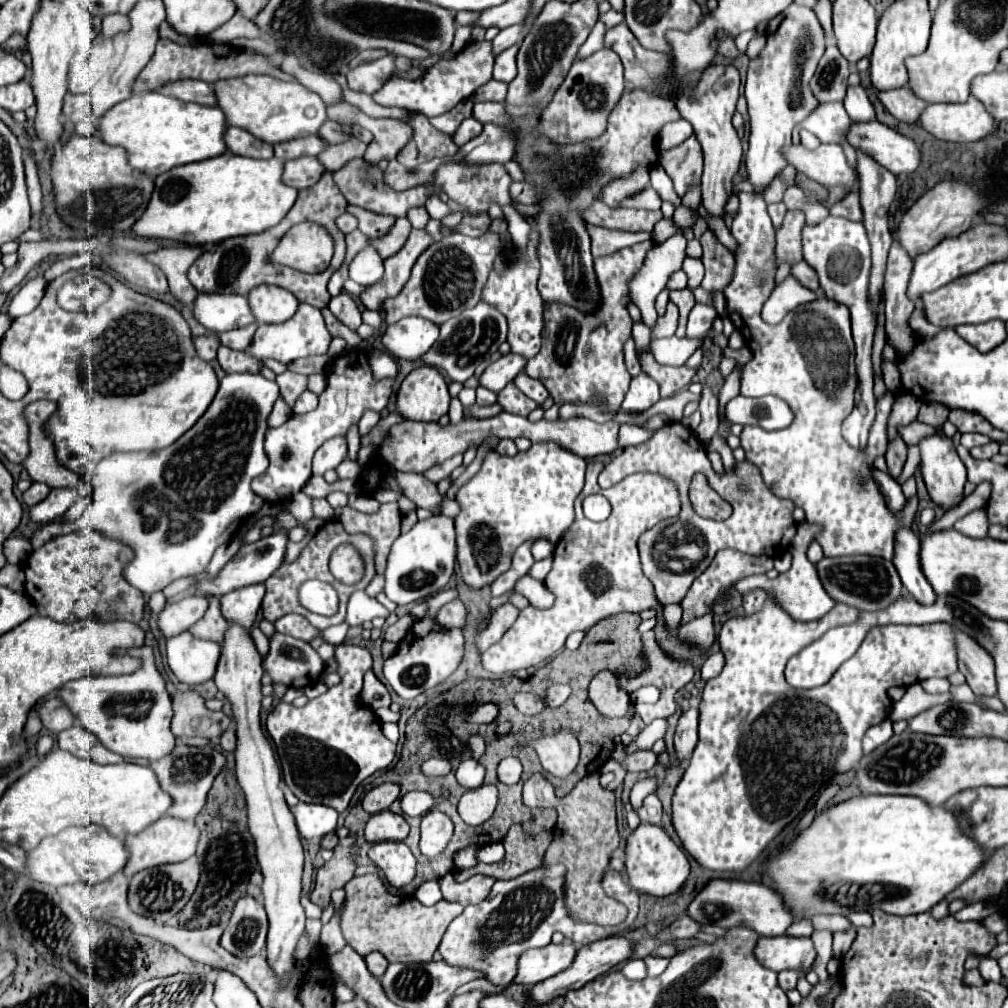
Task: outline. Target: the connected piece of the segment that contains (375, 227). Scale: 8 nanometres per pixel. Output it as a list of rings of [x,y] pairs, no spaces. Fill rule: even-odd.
[[[348,206],[346,212],[350,212],[352,216],[358,218],[358,230],[362,230],[362,234],[366,236],[372,236],[372,238],[378,238],[378,236],[384,236],[390,226],[394,224],[394,218],[390,216],[380,216],[380,214],[374,214],[370,210],[364,210],[360,206]]]

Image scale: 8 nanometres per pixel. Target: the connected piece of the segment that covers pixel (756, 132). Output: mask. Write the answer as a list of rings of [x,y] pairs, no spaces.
[[[792,2],[782,14],[770,20],[766,30],[766,48],[758,58],[748,64],[746,100],[750,114],[750,148],[746,154],[746,180],[754,186],[756,194],[762,194],[766,186],[788,166],[782,148],[792,144],[792,130],[802,122],[816,106],[818,100],[810,92],[810,78],[824,54],[824,32],[818,24],[816,12]]]

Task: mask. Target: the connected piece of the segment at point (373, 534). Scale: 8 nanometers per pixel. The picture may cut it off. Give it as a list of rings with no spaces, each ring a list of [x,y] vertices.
[[[382,504],[374,514],[362,514],[350,506],[336,508],[334,518],[344,524],[348,534],[366,534],[374,542],[374,566],[382,574],[392,542],[400,536],[400,508],[398,504]]]

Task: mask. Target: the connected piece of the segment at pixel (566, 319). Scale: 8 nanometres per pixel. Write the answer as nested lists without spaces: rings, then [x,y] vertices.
[[[652,240],[640,242],[630,248],[622,248],[618,254],[596,258],[594,268],[602,290],[602,310],[594,316],[582,316],[576,308],[546,304],[544,312],[544,332],[540,352],[528,360],[526,374],[530,378],[542,380],[556,404],[588,404],[594,392],[606,394],[606,400],[612,408],[620,410],[622,398],[630,384],[630,374],[624,366],[622,346],[630,338],[632,318],[628,316],[626,304],[628,296],[628,278],[644,262],[644,254],[654,246]]]

